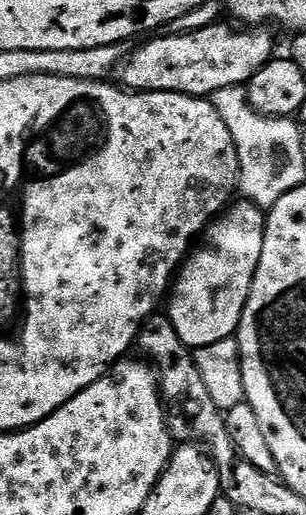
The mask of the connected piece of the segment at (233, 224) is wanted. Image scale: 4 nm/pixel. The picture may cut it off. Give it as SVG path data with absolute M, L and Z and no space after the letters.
M250 201L232 202L209 224L197 246L180 266L169 288L165 314L173 329L177 329L177 337L181 337L187 347L196 349L213 345L232 338L238 332L253 277L261 261L266 224L264 208Z

